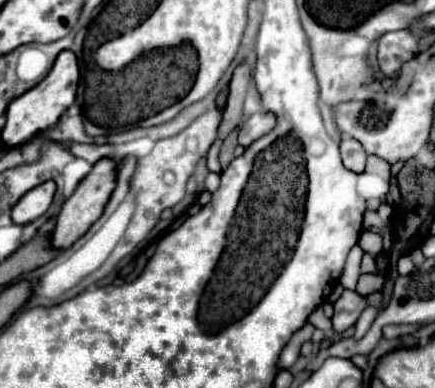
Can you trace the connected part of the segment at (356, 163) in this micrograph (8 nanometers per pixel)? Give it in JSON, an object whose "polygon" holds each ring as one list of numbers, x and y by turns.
{"polygon":[[344,137,340,143,340,151,342,151,342,161,346,165,346,169,354,171,354,173,362,173,364,165,366,165,366,151,364,147,352,139,352,137]]}

